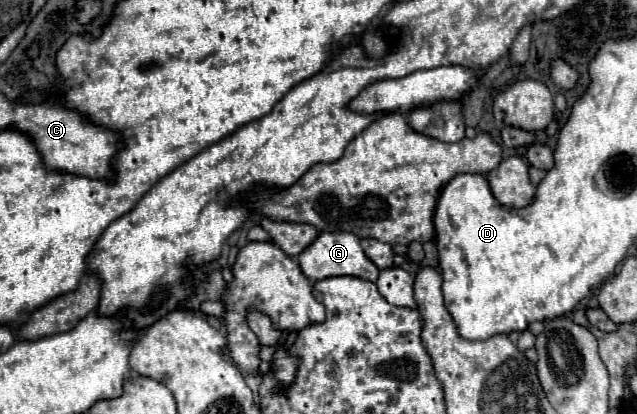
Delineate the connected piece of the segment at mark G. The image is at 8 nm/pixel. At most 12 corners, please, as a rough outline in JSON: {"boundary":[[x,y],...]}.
{"boundary":[[318,233],[300,255],[316,283],[358,277],[376,283],[380,269],[354,233]]}

